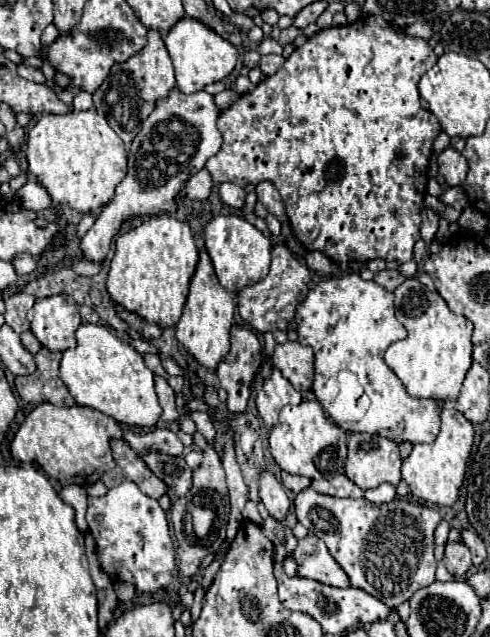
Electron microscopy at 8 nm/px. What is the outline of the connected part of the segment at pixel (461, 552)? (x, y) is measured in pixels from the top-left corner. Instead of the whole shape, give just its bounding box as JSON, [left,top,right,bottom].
[443,543,471,579]

